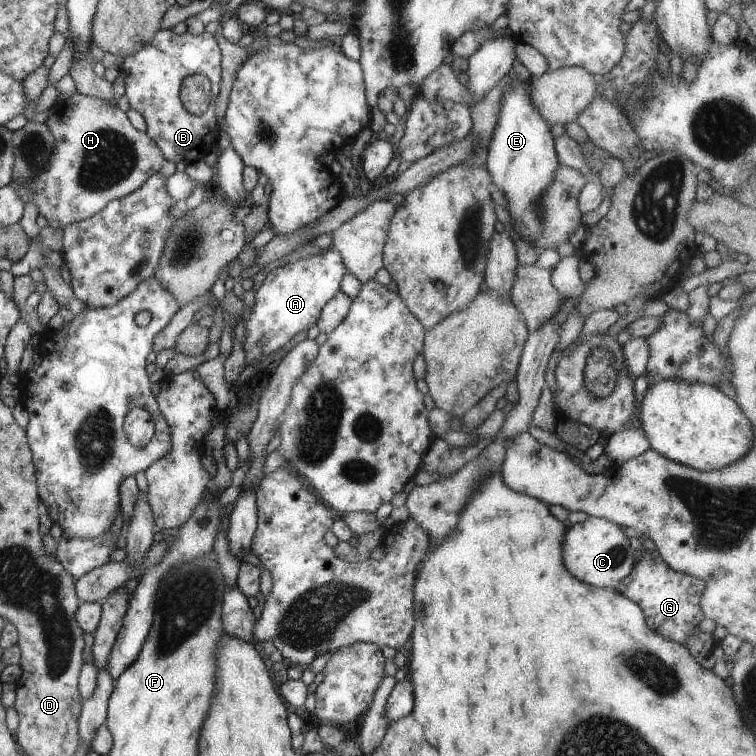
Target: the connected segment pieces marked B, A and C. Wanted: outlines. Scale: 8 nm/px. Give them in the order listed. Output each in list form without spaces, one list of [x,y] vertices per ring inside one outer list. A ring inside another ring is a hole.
[[[159,29],[153,35],[151,42],[148,42],[135,54],[126,56],[121,62],[119,74],[123,76],[124,95],[127,97],[130,108],[143,117],[145,133],[159,147],[165,160],[170,160],[173,164],[180,161],[192,164],[215,150],[219,129],[217,122],[215,122],[216,116],[213,106],[220,91],[221,65],[219,62],[221,62],[221,51],[211,33],[203,31],[198,35],[191,35],[191,33],[178,35],[170,29]],[[190,74],[203,74],[210,80],[209,107],[200,116],[187,112],[180,101],[181,81]]]
[[[333,249],[271,269],[254,291],[251,308],[241,312],[237,318],[243,322],[245,330],[242,345],[244,364],[261,362],[283,348],[294,334],[315,325],[325,302],[340,290],[339,281],[345,272],[340,254]]]
[[[588,517],[581,523],[572,524],[561,544],[561,560],[569,574],[573,574],[579,582],[597,588],[609,589],[611,583],[623,580],[635,566],[636,554],[619,525],[599,517]]]

